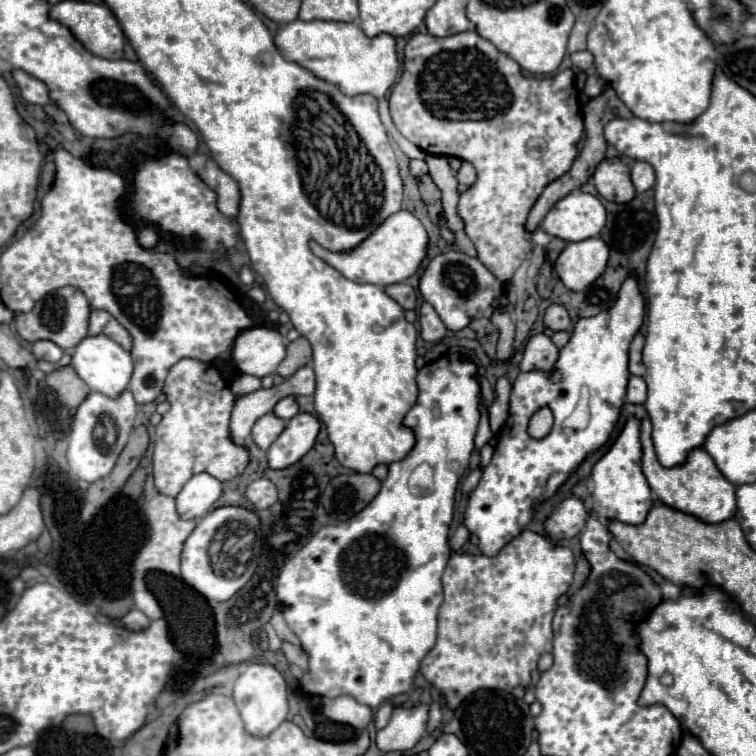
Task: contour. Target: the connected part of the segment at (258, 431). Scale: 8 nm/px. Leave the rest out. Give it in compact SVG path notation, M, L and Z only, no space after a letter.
M268 412L266 416L262 416L254 428L252 428L252 438L254 442L262 448L268 450L272 446L272 442L282 434L282 430L286 428L286 422L282 418L278 418L274 412Z

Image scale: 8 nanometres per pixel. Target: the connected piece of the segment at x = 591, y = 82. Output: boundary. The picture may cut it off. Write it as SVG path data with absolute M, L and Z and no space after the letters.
M588 76L588 78L586 78L586 84L584 84L584 90L582 90L582 92L584 92L584 94L588 94L588 96L592 98L592 96L600 94L600 90L602 90L602 88L604 88L604 86L602 86L602 82L600 82L596 76Z

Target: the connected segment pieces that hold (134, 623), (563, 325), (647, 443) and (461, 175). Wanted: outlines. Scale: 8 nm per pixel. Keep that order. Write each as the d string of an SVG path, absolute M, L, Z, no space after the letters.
M130 610L122 620L120 624L128 630L144 630L146 626L150 626L150 620L140 612L140 610Z
M550 304L546 314L544 314L544 324L554 330L554 332L562 332L562 330L570 330L572 328L572 320L566 312L564 306L558 304Z
M650 418L642 420L640 440L642 440L642 472L644 472L644 476L646 476L646 480L650 484L656 500L664 502L670 508L694 514L702 522L710 522L710 524L724 522L724 520L734 516L734 512L736 512L736 496L734 496L736 486L724 478L724 474L718 470L718 466L714 464L714 460L710 458L710 454L704 448L690 450L684 464L664 468L658 462L656 452L654 452Z
M464 162L462 168L458 170L456 178L458 178L458 184L460 184L458 186L460 192L464 192L464 190L468 190L468 186L472 186L476 182L476 168L470 162Z

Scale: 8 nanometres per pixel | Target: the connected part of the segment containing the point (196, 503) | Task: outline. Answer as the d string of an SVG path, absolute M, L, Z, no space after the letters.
M196 474L176 496L176 510L182 520L198 520L206 516L222 494L222 484L210 474Z

